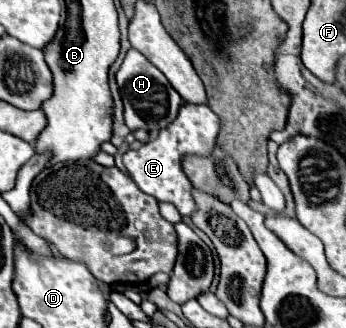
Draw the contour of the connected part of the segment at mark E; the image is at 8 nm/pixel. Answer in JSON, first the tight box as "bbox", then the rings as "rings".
{"bbox":[123,104,221,216],"rings":[[[183,104],[179,108],[177,118],[165,126],[159,136],[147,144],[143,144],[137,150],[129,150],[123,154],[123,164],[133,178],[133,182],[147,192],[149,196],[155,196],[159,202],[173,204],[181,216],[191,216],[195,210],[195,202],[191,196],[191,182],[181,172],[181,158],[187,154],[197,156],[209,156],[215,148],[215,140],[219,134],[221,122],[217,114],[209,106],[195,106],[195,104]]]}

